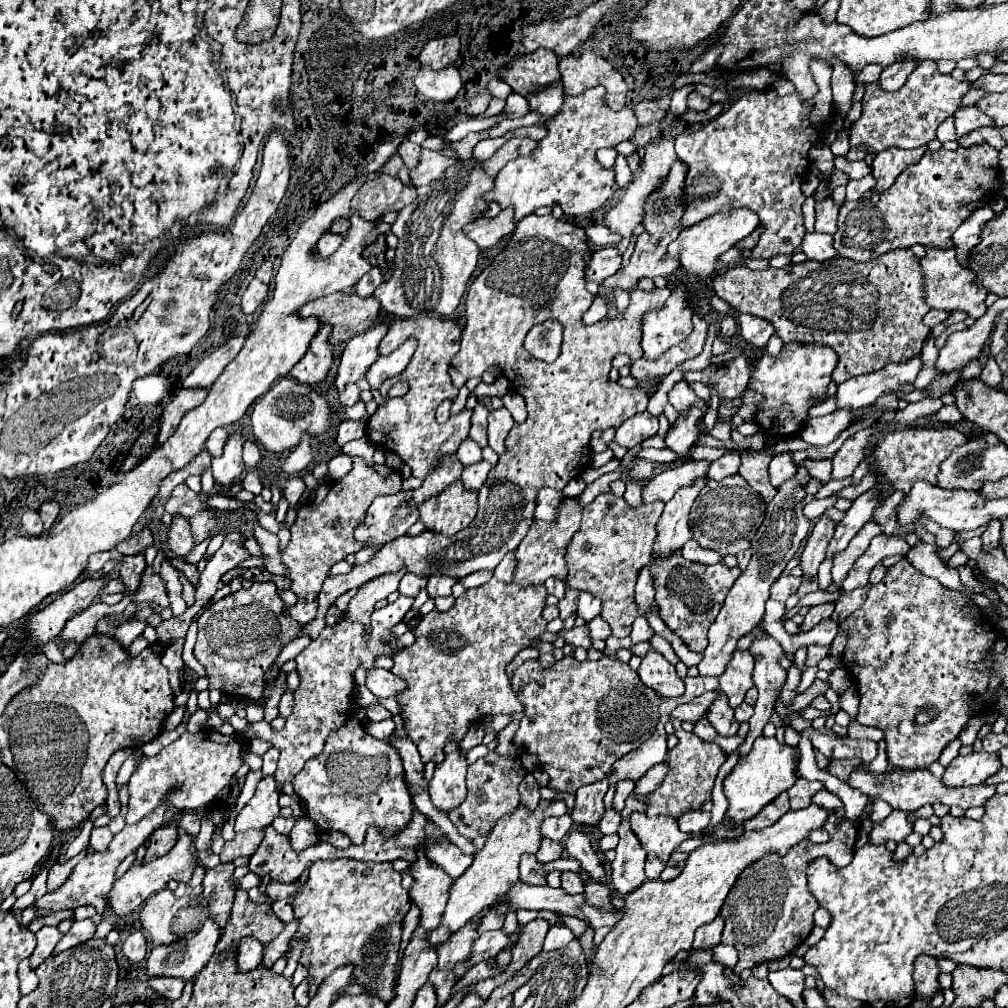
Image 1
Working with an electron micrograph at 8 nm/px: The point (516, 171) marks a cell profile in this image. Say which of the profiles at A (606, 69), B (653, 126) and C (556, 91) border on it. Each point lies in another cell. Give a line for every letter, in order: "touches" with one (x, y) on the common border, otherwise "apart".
A: touches (604, 96)
B: touches (637, 122)
C: touches (561, 106)

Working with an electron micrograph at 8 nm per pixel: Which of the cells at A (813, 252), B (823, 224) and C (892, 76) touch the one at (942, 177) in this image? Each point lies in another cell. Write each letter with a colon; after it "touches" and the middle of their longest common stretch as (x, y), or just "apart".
A: touches (834, 245)
B: touches (836, 221)
C: apart

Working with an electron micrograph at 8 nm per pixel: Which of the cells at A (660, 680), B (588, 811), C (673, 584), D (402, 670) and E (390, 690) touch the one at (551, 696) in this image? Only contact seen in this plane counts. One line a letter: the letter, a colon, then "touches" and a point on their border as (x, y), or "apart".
A: touches (647, 686)
B: touches (590, 783)
C: apart
D: touches (516, 695)
E: apart

